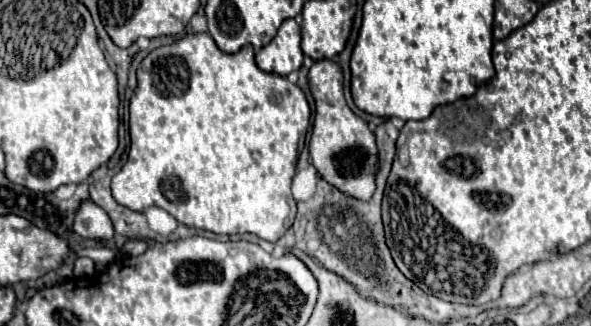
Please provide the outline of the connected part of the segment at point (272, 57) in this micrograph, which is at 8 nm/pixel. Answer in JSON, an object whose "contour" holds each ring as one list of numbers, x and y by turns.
{"contour":[[286,19,270,45,256,53,256,65,266,73,286,77,302,67,304,53,300,49,300,27,294,19]]}

